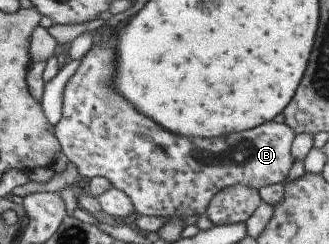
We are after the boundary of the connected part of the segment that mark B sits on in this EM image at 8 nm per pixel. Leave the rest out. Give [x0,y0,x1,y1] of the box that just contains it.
[55,34,296,218]

